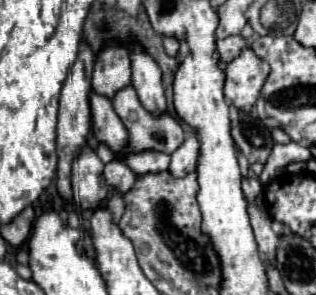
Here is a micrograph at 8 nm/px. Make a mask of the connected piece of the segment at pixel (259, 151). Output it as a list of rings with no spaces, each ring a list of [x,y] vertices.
[[[232,107],[230,119],[232,119],[232,139],[236,147],[248,157],[250,163],[256,161],[266,163],[268,153],[274,145],[270,129],[260,121],[260,117],[242,109]]]

